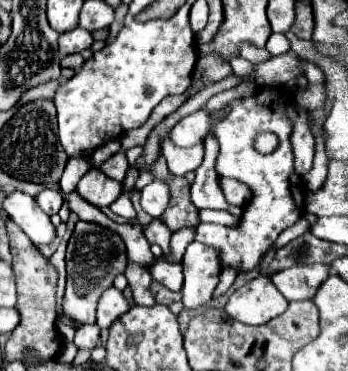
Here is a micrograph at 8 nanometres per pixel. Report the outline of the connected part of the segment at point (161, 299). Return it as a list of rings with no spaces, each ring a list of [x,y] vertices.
[[[152,281],[150,289],[152,289],[152,293],[154,293],[158,303],[174,303],[174,301],[182,299],[182,293],[174,293],[174,291],[166,289],[162,283],[156,283],[156,281]]]

